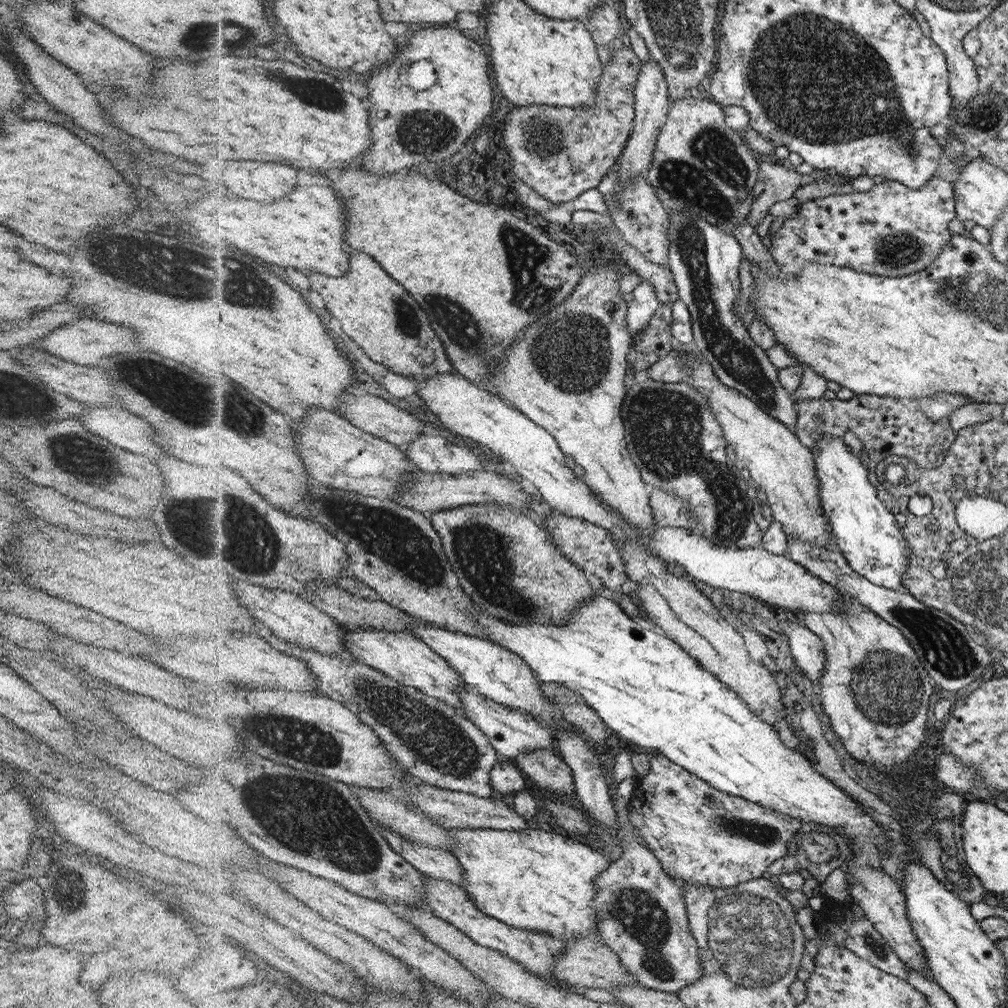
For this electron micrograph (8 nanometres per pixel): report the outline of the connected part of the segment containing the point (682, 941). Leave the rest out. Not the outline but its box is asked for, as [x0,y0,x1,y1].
[593,823,703,993]

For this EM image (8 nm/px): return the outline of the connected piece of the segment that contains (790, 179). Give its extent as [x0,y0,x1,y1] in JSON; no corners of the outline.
[747,163,854,230]

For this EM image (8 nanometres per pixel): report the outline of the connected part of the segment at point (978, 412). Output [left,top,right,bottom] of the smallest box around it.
[949,403,1005,432]

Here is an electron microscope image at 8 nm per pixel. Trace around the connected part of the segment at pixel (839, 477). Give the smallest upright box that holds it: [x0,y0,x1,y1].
[817,435,911,590]

